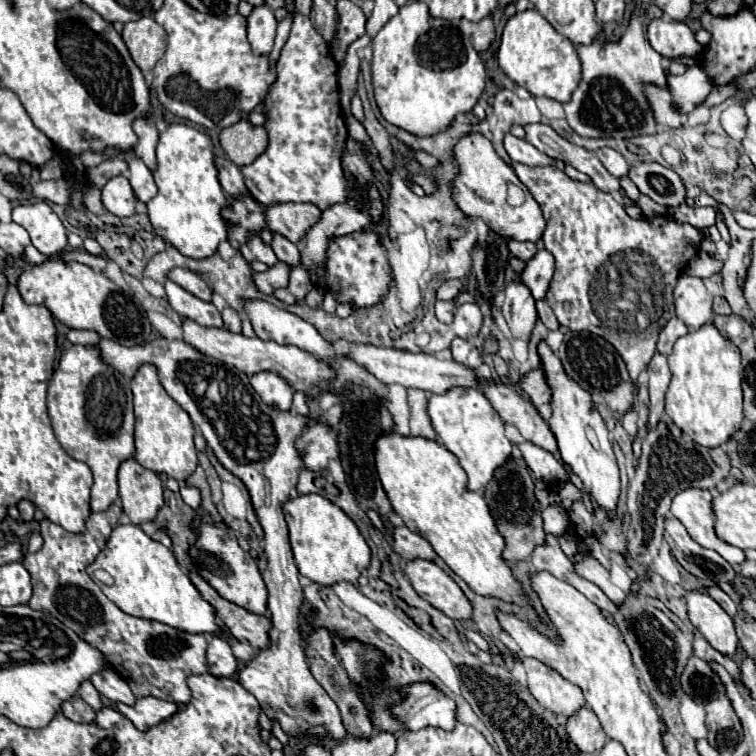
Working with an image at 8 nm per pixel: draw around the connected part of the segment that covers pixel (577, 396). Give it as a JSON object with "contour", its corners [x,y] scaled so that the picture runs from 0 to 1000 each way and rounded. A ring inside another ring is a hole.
{"contour":[[[722,452],[712,458],[712,468],[720,479],[720,492],[725,495],[725,505],[730,505],[733,521],[728,532],[730,550],[725,556],[725,563],[735,577],[743,611],[749,611],[757,619],[757,624],[772,638],[772,646],[780,651],[786,664],[802,677],[804,685],[812,688],[815,667],[820,659],[820,627],[817,627],[817,614],[810,595],[810,585],[804,579],[802,561],[791,548],[780,521],[746,495],[741,484],[741,474],[728,463]]]}

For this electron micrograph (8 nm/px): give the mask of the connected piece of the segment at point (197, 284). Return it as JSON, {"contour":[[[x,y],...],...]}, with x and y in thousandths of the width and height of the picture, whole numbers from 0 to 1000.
{"contour":[[[230,354],[222,365],[225,365],[228,373],[241,378],[251,389],[262,392],[265,397],[272,397],[272,399],[280,397],[280,381],[275,378],[275,373],[265,362],[254,360],[254,357],[246,357],[246,354]]]}

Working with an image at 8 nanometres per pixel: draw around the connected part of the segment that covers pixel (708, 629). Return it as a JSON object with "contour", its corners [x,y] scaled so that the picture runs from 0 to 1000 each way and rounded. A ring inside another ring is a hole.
{"contour":[[[913,780],[907,786],[907,796],[913,823],[931,839],[937,852],[960,868],[971,868],[976,857],[974,828],[952,799],[939,786],[923,780]]]}

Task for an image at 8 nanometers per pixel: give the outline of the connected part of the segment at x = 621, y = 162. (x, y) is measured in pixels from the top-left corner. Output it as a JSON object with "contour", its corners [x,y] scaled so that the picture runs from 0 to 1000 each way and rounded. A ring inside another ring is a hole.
{"contour":[[[794,196],[794,198],[788,198],[788,206],[791,206],[791,212],[799,217],[799,222],[810,233],[823,235],[823,233],[831,230],[831,217],[828,217],[825,206],[817,204],[815,198],[810,198],[810,196]]]}

